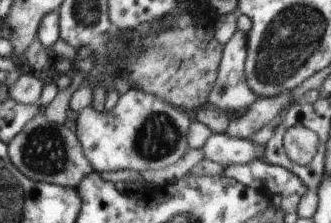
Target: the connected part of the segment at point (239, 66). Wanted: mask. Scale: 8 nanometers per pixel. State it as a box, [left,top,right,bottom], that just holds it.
[207,31,259,115]

